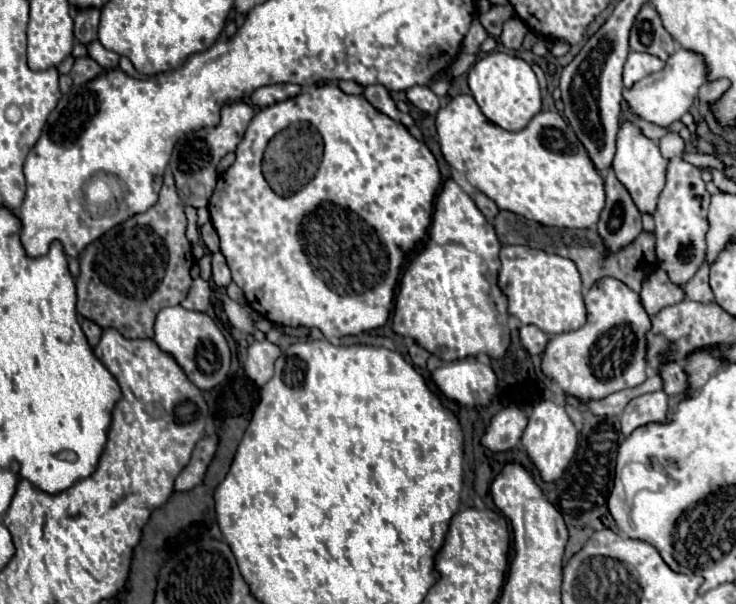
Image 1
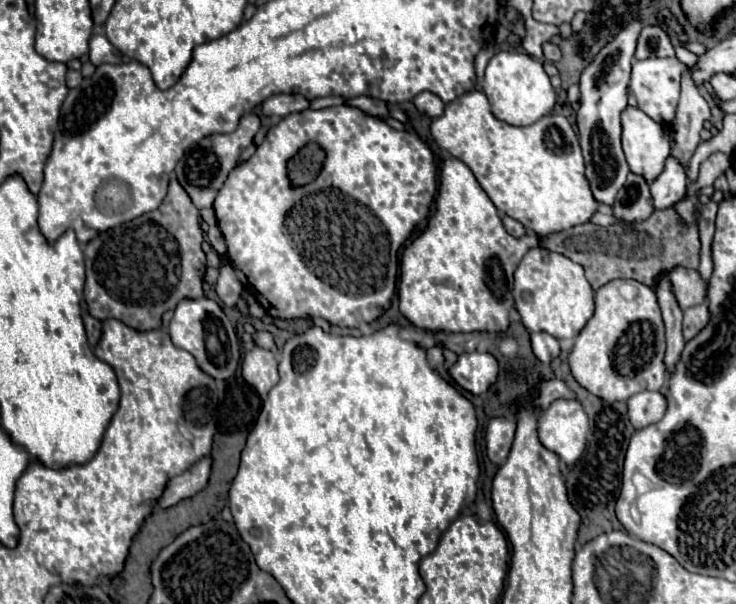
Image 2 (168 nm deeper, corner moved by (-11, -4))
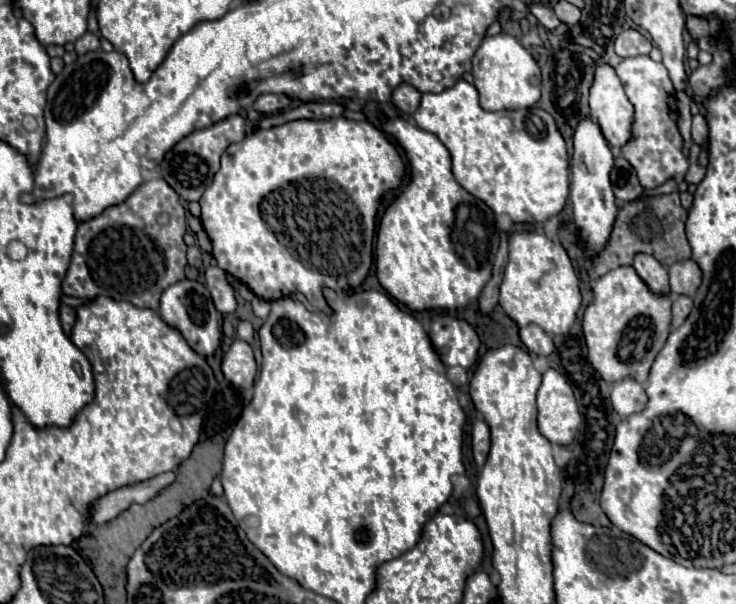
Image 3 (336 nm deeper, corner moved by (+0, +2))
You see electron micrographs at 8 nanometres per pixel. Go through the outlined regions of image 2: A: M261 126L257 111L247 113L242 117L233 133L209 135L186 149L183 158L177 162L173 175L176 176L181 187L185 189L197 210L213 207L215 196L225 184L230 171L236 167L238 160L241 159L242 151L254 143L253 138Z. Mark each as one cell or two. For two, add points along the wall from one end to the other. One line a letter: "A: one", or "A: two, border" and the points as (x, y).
A: one

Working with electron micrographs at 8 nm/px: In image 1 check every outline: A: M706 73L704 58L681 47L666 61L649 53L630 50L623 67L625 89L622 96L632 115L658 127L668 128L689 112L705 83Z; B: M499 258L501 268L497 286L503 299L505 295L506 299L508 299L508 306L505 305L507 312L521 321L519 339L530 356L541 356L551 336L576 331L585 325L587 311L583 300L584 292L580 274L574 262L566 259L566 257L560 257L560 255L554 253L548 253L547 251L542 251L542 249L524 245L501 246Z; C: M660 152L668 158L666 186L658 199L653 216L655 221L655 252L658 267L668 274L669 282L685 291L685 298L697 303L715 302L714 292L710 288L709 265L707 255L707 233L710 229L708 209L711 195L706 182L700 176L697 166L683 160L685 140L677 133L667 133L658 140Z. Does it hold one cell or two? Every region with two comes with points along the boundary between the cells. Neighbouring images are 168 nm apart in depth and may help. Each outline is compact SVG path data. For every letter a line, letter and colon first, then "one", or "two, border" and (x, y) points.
A: two, border (665, 61), (659, 70), (645, 74), (630, 86), (625, 87)
B: two, border (521, 324), (535, 324), (550, 336)
C: two, border (706, 261), (694, 276), (683, 290)

